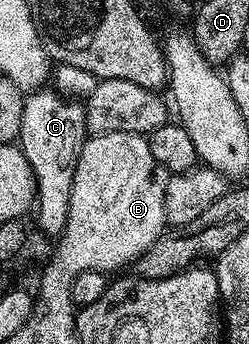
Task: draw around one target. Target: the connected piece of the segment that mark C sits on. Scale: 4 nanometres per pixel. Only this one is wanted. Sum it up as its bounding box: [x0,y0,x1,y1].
[18,90,87,238]

